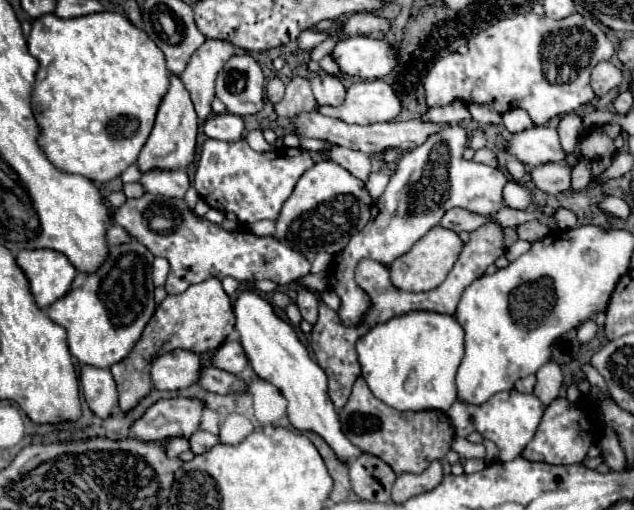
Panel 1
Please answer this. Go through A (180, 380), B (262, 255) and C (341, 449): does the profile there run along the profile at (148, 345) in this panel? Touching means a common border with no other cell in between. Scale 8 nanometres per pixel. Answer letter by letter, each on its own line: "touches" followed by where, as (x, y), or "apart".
A: touches (164, 353)
B: touches (196, 283)
C: touches (234, 319)

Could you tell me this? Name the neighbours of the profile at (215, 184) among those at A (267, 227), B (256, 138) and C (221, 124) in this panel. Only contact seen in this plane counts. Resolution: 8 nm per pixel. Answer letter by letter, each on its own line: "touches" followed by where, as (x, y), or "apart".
A: touches (261, 220)
B: touches (255, 149)
C: touches (225, 140)

